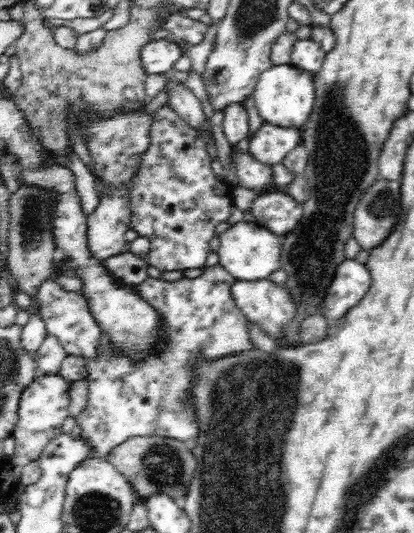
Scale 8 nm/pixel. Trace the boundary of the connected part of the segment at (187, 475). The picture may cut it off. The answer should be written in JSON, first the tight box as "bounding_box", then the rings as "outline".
{"bounding_box":[106,436,196,505],"outline":[[[130,436],[122,444],[106,452],[106,458],[127,478],[140,499],[161,492],[184,505],[184,494],[188,492],[188,482],[196,470],[196,458],[190,454],[190,444],[162,436]]]}

